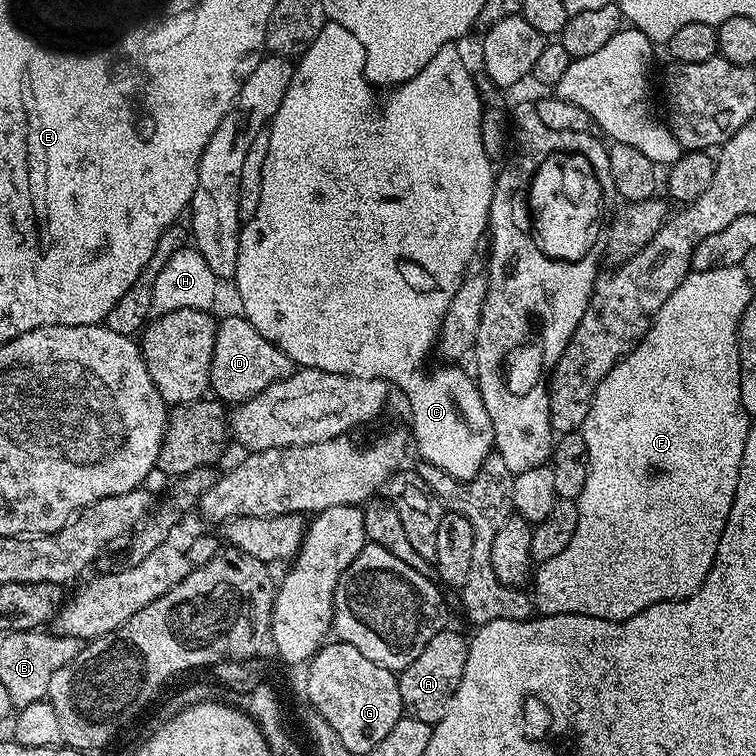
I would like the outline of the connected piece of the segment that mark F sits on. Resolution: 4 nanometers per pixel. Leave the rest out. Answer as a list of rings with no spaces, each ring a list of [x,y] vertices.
[[[743,267],[711,268],[705,272],[689,271],[686,279],[678,286],[678,290],[674,290],[674,294],[670,294],[670,298],[666,298],[666,302],[662,302],[658,314],[652,319],[650,330],[642,338],[642,342],[639,346],[635,348],[629,356],[624,356],[620,359],[619,362],[612,367],[610,374],[606,374],[606,378],[602,378],[602,382],[598,382],[598,390],[594,390],[594,398],[590,402],[590,410],[586,414],[582,429],[582,435],[586,442],[586,450],[588,451],[588,473],[586,474],[586,486],[582,486],[582,494],[575,500],[576,509],[578,510],[578,526],[576,527],[576,533],[574,534],[574,538],[570,538],[570,546],[566,546],[566,550],[562,550],[562,554],[557,554],[555,558],[550,558],[545,564],[539,565],[534,572],[534,584],[536,580],[534,604],[543,615],[582,614],[583,616],[606,618],[607,620],[625,620],[634,614],[638,614],[642,610],[646,610],[646,606],[654,606],[658,602],[666,602],[667,600],[685,600],[690,594],[694,594],[700,589],[702,582],[706,582],[706,574],[710,574],[710,566],[716,557],[718,542],[722,538],[722,530],[726,526],[728,515],[732,509],[732,503],[736,497],[740,467],[742,466],[742,450],[746,450],[746,434],[748,433],[750,417],[748,411],[742,406],[742,386],[740,385],[740,341],[738,337],[740,334],[740,319],[746,310],[746,306],[753,298],[754,290],[746,278]]]

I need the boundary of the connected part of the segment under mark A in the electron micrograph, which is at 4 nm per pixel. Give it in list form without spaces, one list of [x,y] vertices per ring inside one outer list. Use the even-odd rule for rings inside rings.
[[[445,630],[434,634],[430,642],[426,642],[426,650],[410,662],[403,672],[399,673],[400,697],[405,713],[418,722],[434,725],[446,714],[446,706],[450,706],[450,698],[454,698],[454,690],[458,690],[458,682],[462,682],[462,670],[466,670],[468,657],[467,639],[463,640],[456,632]]]

